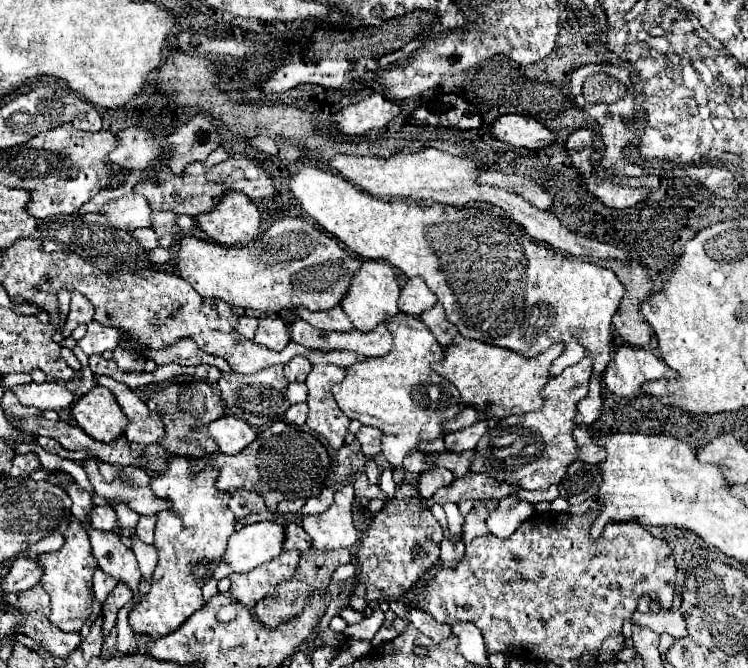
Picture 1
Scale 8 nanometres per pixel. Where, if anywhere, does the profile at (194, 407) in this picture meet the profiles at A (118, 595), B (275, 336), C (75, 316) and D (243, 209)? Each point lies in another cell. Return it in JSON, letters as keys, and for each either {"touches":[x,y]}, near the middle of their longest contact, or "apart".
{"A":"apart","B":"apart","C":"apart","D":"apart"}

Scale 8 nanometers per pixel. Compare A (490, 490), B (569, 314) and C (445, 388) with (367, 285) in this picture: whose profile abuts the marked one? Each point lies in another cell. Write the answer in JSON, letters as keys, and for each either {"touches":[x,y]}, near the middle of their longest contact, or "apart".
{"A":"apart","B":{"touches":[392,266]},"C":{"touches":[390,315]}}

